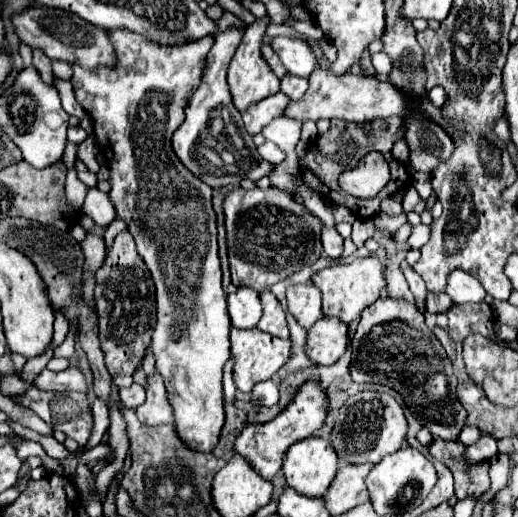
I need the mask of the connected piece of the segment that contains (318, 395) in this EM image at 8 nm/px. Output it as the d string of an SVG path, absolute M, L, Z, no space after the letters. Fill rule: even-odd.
M308 381L302 385L298 395L292 399L292 403L274 419L262 425L248 425L244 431L238 435L234 443L234 455L246 459L252 469L266 481L272 481L276 471L282 467L284 453L290 445L294 445L300 439L310 437L314 431L318 431L324 425L324 419L328 415L328 399L326 393L320 389L316 381Z

